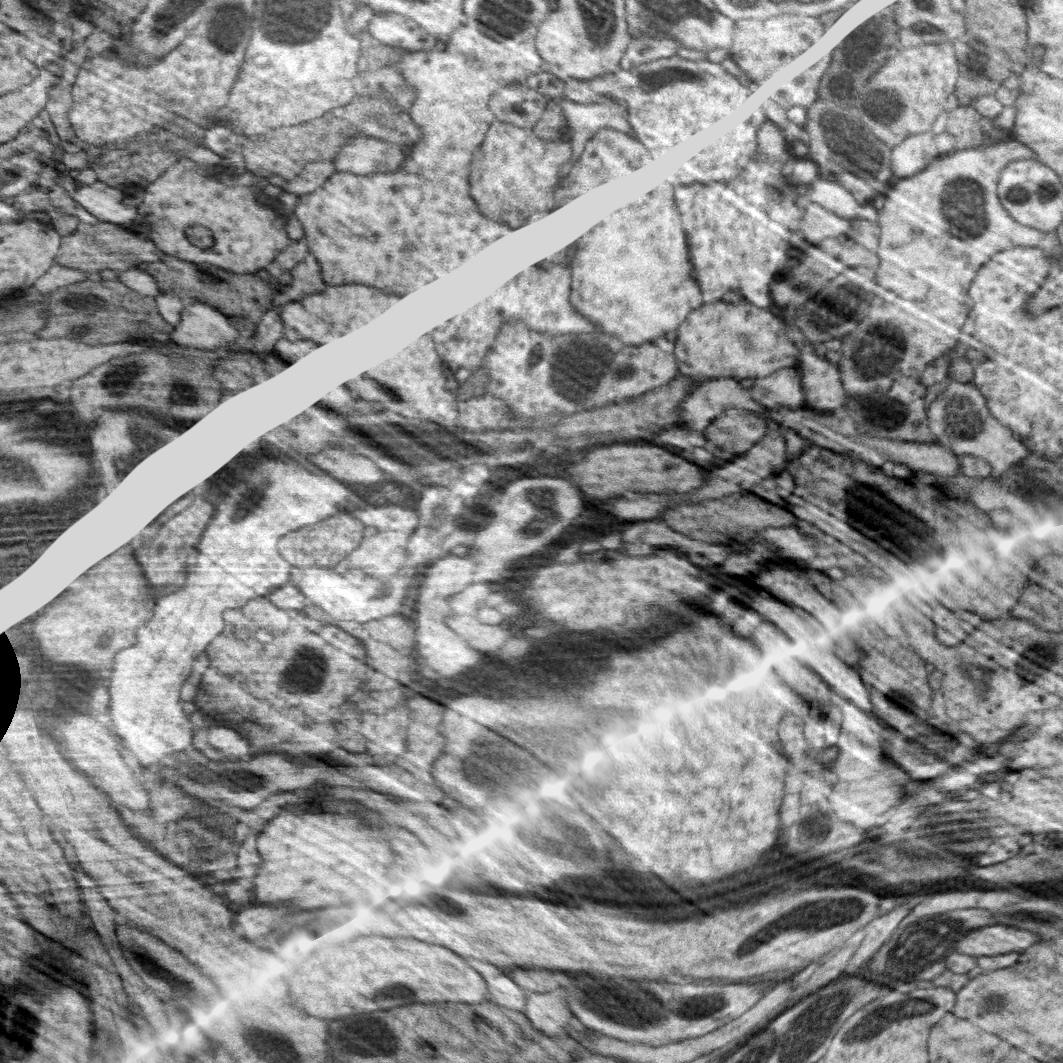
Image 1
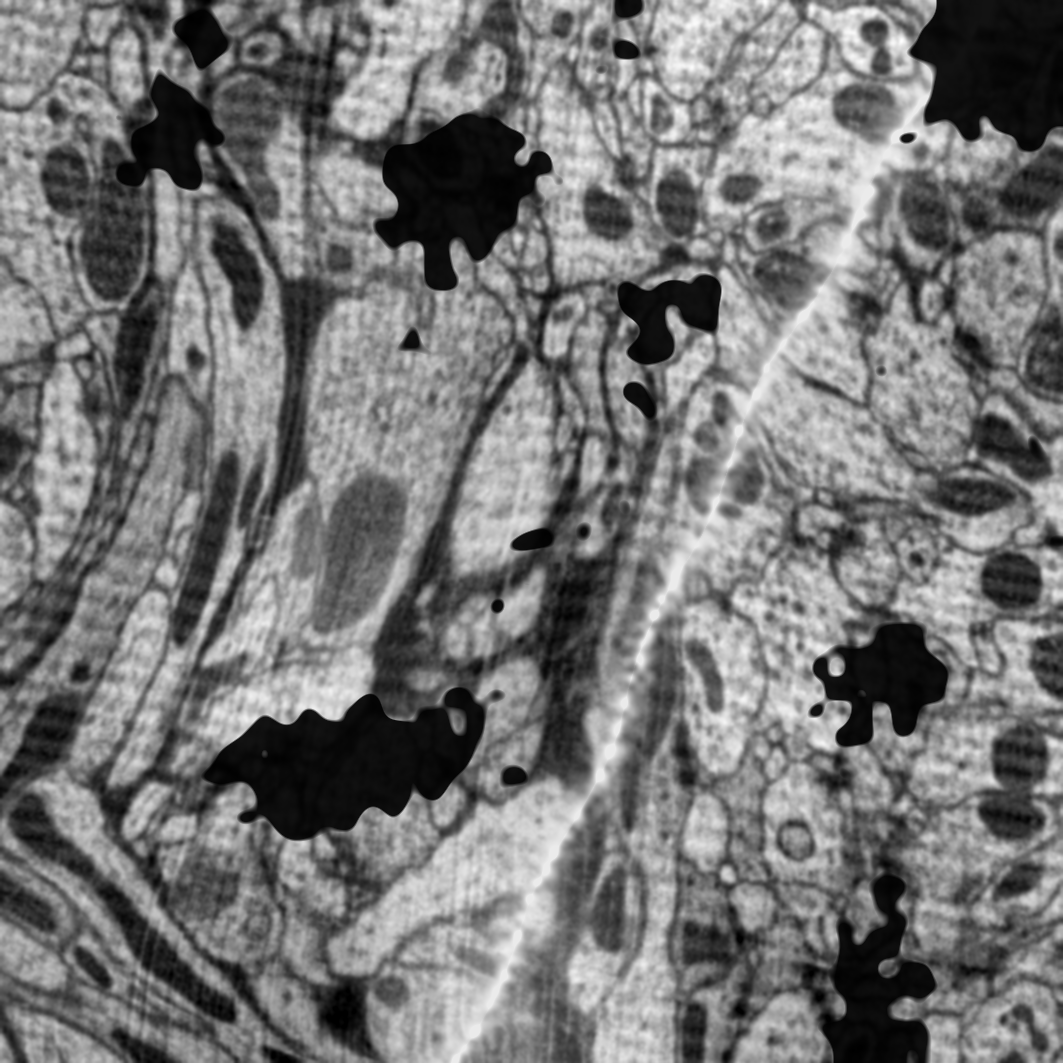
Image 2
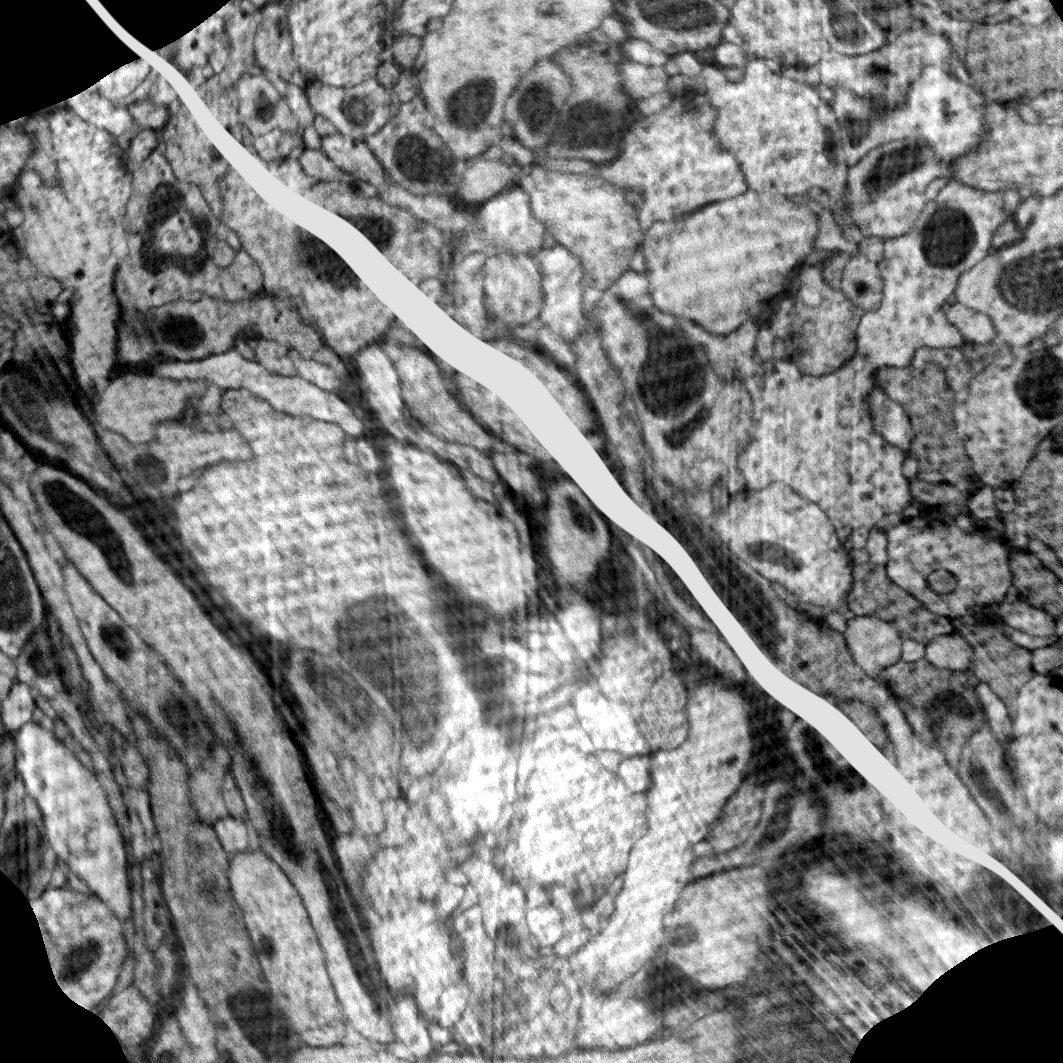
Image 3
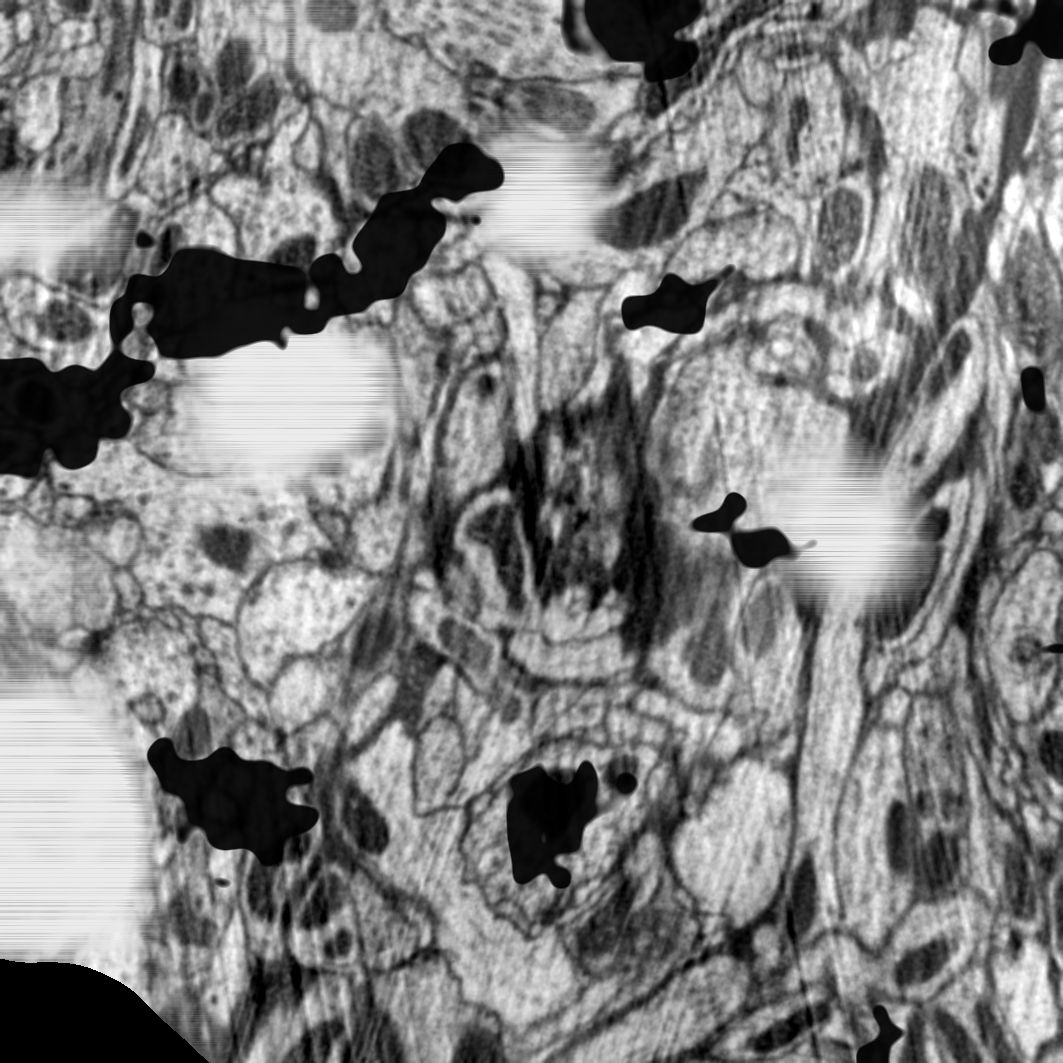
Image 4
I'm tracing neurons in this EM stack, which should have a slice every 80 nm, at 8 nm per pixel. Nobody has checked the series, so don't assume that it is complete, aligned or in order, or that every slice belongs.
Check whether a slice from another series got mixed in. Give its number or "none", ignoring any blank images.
none

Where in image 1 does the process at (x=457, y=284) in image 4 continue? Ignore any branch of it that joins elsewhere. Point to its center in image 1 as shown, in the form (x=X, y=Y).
(x=734, y=432)

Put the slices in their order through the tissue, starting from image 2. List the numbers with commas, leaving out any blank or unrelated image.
2, 3, 1, 4

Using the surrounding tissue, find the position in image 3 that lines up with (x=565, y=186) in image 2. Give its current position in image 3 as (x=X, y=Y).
(x=296, y=268)

